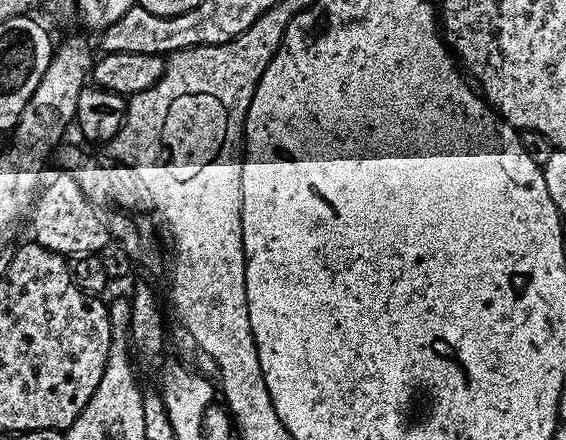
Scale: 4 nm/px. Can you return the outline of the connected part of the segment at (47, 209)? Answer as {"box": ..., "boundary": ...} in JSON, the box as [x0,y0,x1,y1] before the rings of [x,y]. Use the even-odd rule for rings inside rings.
{"box":[31,173,111,257],"boundary":[[[57,173],[53,180],[40,188],[31,207],[32,238],[39,245],[66,257],[80,257],[99,253],[111,241],[111,232],[101,219],[101,212],[87,201],[79,183],[68,173]]]}

